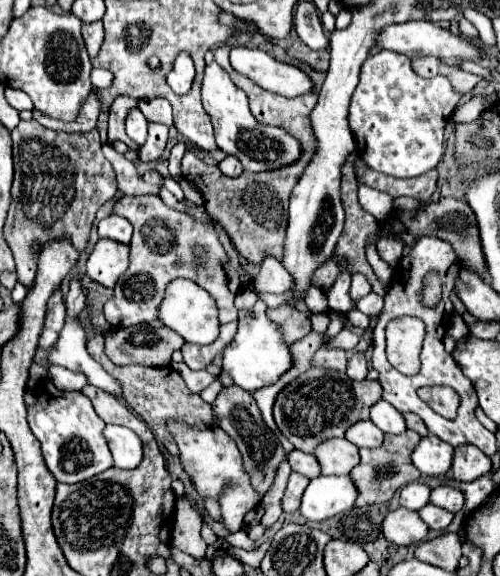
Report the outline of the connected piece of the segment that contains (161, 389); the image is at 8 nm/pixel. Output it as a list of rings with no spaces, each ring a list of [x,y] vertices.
[[[95,335],[93,339],[89,339],[87,351],[97,363],[103,365],[103,369],[109,375],[113,375],[121,383],[123,397],[125,397],[127,405],[149,425],[155,439],[161,441],[171,455],[177,455],[177,445],[175,445],[171,431],[167,431],[169,421],[181,421],[181,423],[185,423],[189,427],[197,427],[197,429],[211,427],[211,419],[213,419],[211,405],[207,405],[197,393],[191,393],[175,369],[171,369],[171,367],[141,367],[141,365],[117,367],[107,359],[107,355],[103,351],[103,335]]]

